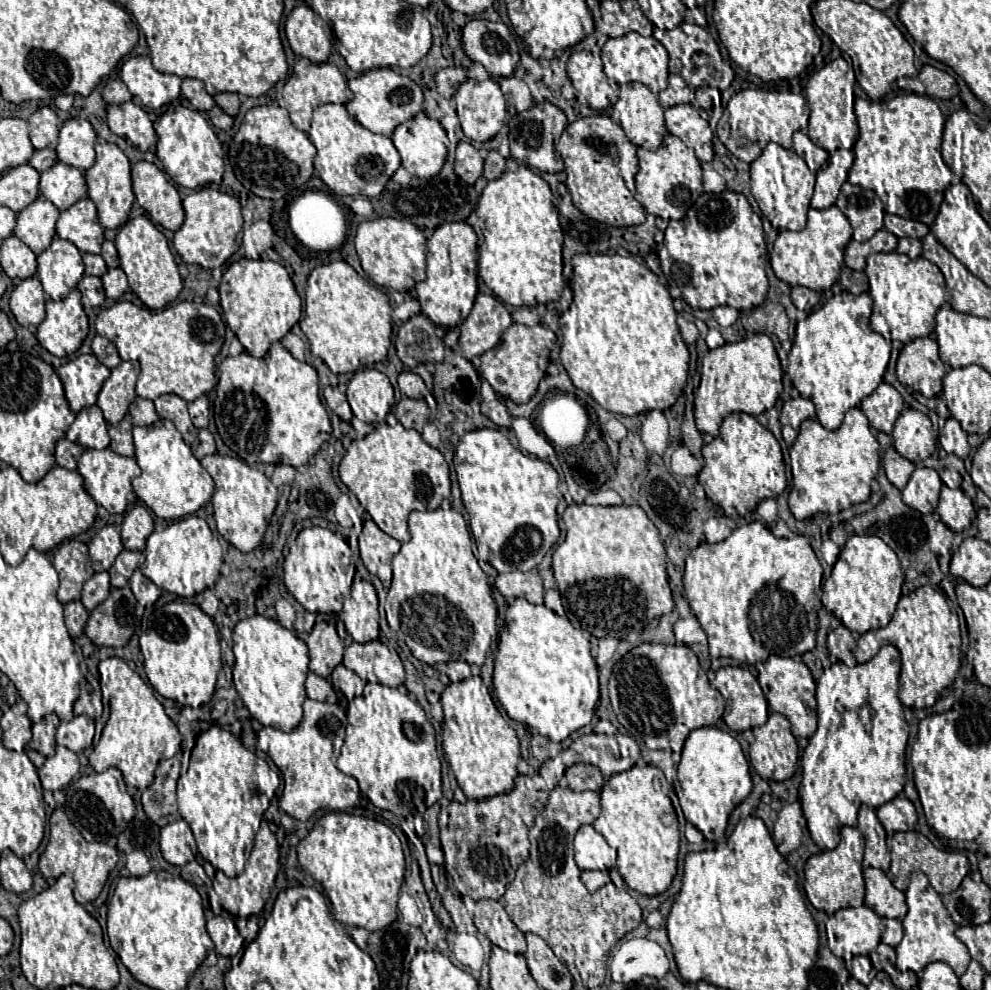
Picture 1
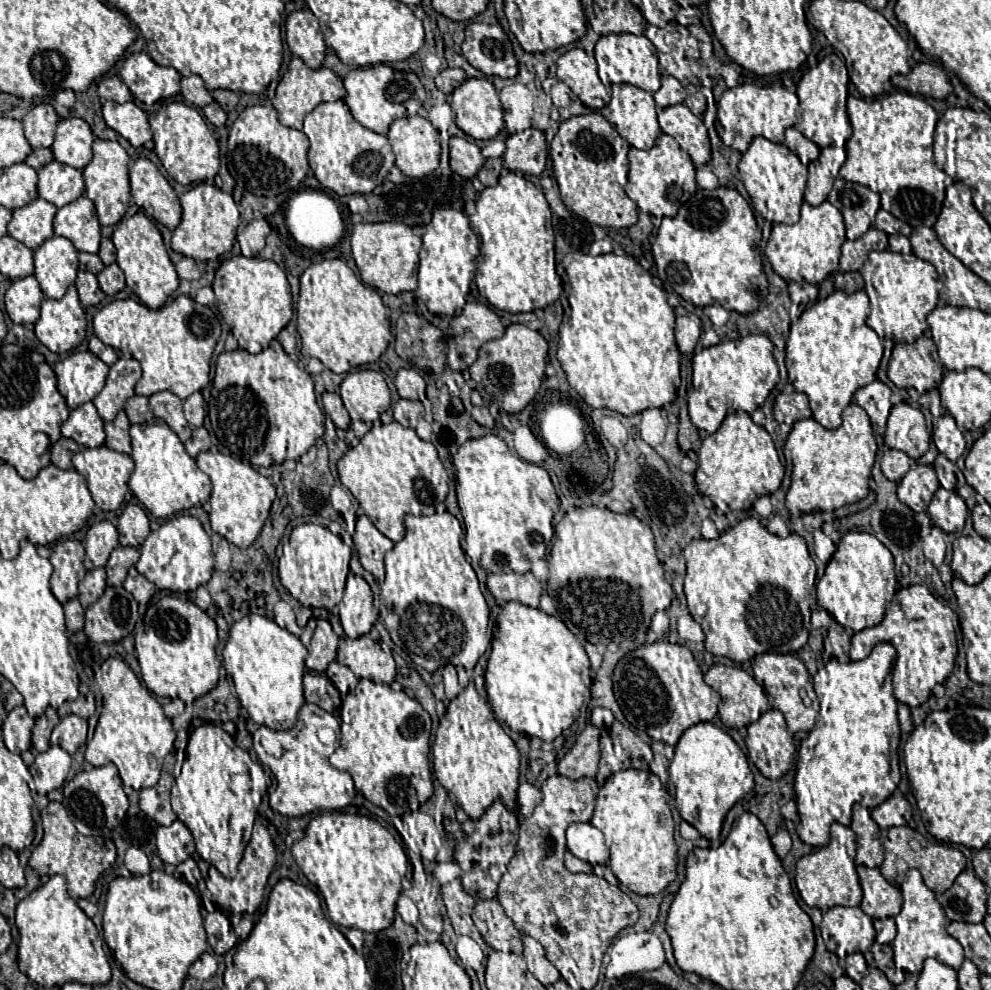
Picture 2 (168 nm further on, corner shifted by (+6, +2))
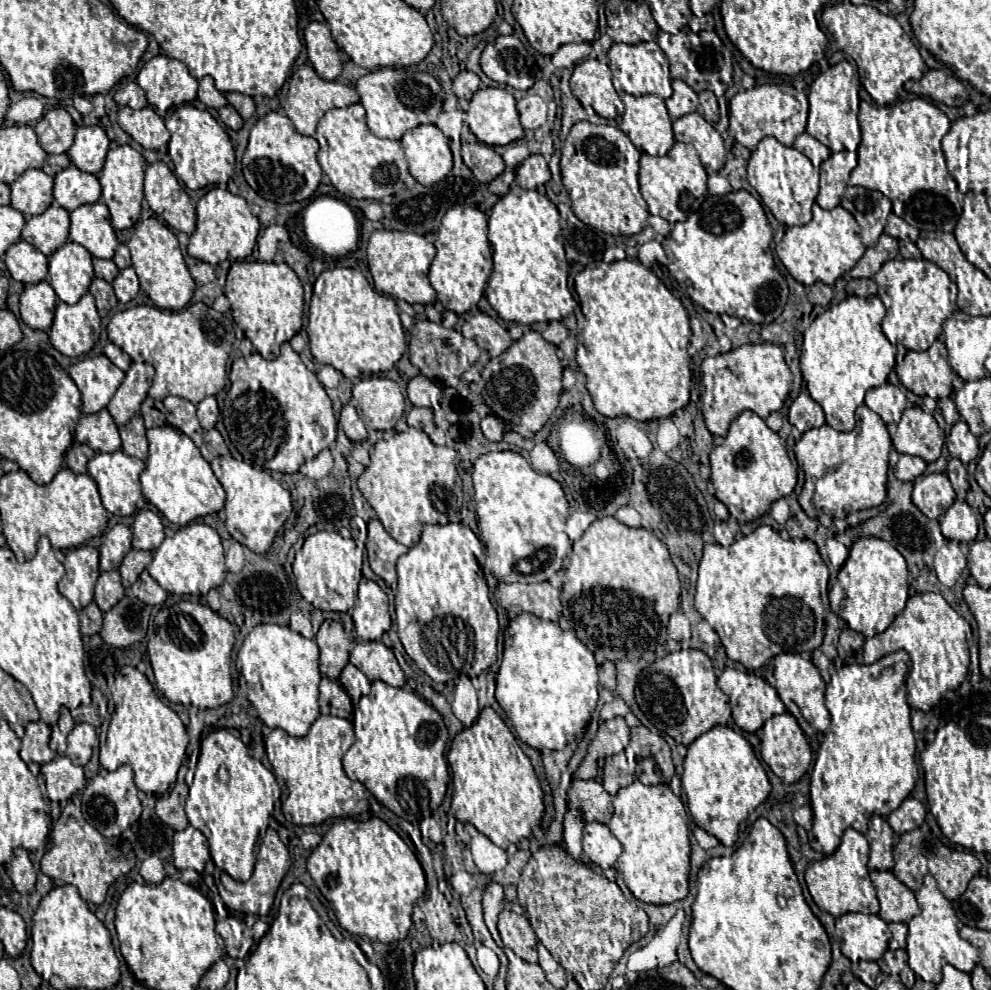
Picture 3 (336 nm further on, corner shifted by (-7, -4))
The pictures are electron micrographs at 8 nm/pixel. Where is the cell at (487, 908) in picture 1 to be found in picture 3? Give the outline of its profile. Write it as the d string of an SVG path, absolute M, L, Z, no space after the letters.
M504 909L500 913L498 931L500 931L504 945L510 947L520 959L524 959L528 963L538 963L538 953L536 953L538 939L524 915Z

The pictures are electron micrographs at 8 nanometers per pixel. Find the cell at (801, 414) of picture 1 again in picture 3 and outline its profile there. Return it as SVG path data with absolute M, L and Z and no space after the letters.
M800 393L794 399L790 413L788 413L788 419L802 433L812 429L812 427L822 427L826 423L822 407L808 393Z

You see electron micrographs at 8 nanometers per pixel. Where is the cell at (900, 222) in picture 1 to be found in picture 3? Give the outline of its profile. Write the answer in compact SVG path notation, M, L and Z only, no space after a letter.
M894 213L888 217L884 233L892 235L894 239L908 239L908 241L916 241L918 239L918 229L912 227L912 225L908 225L904 219L900 219Z

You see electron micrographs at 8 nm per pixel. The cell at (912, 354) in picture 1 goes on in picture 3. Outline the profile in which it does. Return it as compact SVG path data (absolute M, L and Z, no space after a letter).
M942 339L932 343L928 351L908 351L902 365L896 367L896 373L900 383L914 395L944 399L952 393L954 371Z

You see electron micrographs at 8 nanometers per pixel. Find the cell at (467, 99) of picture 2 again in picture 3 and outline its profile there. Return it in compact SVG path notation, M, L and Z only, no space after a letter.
M502 87L478 89L470 99L466 123L486 145L508 145L524 137L514 95Z

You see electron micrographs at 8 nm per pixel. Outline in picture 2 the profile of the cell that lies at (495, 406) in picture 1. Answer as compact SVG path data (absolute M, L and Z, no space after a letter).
M481 405L481 407L473 407L473 419L479 423L479 425L483 425L483 427L489 427L489 429L493 429L495 427L495 419L491 417L491 413L489 413L489 409L485 407L485 405Z

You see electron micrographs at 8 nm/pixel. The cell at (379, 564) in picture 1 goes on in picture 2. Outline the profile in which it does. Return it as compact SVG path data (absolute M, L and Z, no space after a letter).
M361 515L357 519L357 531L353 535L353 544L363 569L367 569L381 585L385 579L383 557L389 549L393 549L393 541L389 541L383 533L379 533L377 527L365 515Z

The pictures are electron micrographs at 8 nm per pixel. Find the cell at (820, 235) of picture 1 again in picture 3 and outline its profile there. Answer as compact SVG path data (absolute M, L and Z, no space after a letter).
M814 203L812 213L810 223L786 229L782 241L776 245L776 255L788 273L806 287L810 287L816 279L826 285L834 285L834 281L850 271L866 251L860 241L860 227L844 207L826 211Z

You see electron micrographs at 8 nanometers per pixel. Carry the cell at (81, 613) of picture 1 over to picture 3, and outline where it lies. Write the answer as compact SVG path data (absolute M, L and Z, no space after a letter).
M92 601L88 607L84 607L80 611L80 631L82 631L82 635L90 637L90 635L100 633L100 629L102 629L102 611Z

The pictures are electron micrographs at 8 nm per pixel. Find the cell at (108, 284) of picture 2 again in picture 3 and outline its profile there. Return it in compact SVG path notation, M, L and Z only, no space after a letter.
M126 267L120 271L120 275L114 279L114 291L116 291L116 297L120 303L128 303L130 299L134 299L138 295L140 285L138 285L136 271L132 267Z

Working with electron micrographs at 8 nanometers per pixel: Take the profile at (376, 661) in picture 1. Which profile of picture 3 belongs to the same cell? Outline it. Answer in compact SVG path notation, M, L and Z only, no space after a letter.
M382 641L356 643L350 651L350 663L360 667L370 681L384 681L392 687L402 687L406 683L392 649L388 649Z

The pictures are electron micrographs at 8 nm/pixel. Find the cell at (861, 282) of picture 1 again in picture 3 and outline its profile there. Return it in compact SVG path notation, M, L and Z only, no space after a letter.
M850 279L848 281L848 295L858 295L858 297L868 297L876 293L876 283L874 279Z

